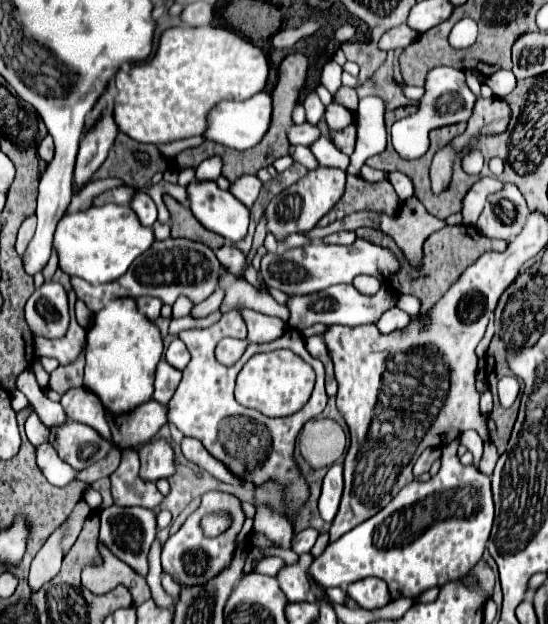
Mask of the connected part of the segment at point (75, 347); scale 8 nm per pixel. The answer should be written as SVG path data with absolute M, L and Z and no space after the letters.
M74 292L68 294L68 302L70 302L70 326L68 326L68 332L62 338L56 338L56 340L40 338L40 336L34 338L36 354L56 358L60 364L70 364L72 360L76 360L76 356L82 350L84 338L86 338L86 330L74 318L74 302L76 302Z

